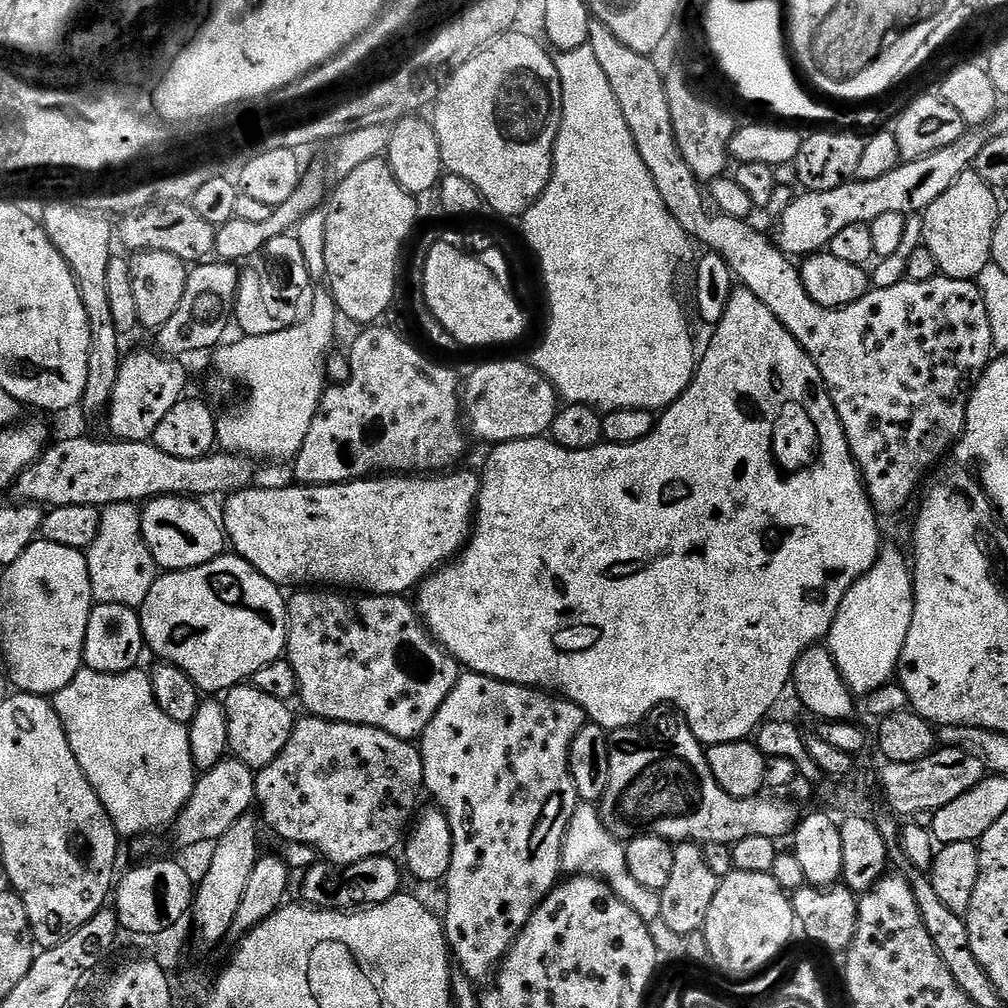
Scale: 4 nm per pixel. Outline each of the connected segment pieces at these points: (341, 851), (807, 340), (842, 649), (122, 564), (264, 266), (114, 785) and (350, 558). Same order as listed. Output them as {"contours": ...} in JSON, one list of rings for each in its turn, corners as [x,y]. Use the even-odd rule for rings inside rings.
{"contours":[[[[311,714],[303,718],[292,727],[290,742],[286,742],[282,754],[256,772],[256,804],[266,828],[268,823],[281,841],[314,846],[316,853],[336,868],[395,853],[417,815],[420,792],[422,796],[425,791],[419,747],[370,726],[322,720]]],[[[593,19],[590,26],[586,47],[594,50],[594,58],[598,58],[598,63],[602,65],[602,71],[605,72],[606,79],[610,81],[610,86],[614,90],[614,98],[618,98],[618,107],[621,108],[623,116],[626,117],[626,126],[630,126],[630,134],[634,134],[634,146],[638,146],[638,154],[642,154],[642,162],[646,162],[646,170],[650,170],[650,178],[654,178],[654,186],[658,186],[658,195],[661,196],[666,210],[670,210],[674,222],[678,222],[678,226],[682,226],[682,230],[689,238],[695,243],[697,240],[698,243],[705,244],[708,247],[705,249],[709,253],[721,256],[728,264],[733,277],[739,281],[743,288],[750,290],[750,294],[754,294],[754,298],[758,298],[758,302],[765,304],[769,308],[770,314],[774,314],[774,318],[778,318],[778,322],[782,322],[782,326],[786,326],[786,330],[798,342],[798,346],[802,346],[802,350],[806,350],[806,354],[810,354],[814,366],[818,366],[818,374],[822,374],[822,382],[834,402],[834,410],[838,414],[838,418],[846,430],[846,442],[850,446],[856,465],[860,467],[860,476],[864,479],[864,488],[868,491],[872,509],[880,518],[898,515],[911,502],[912,495],[919,490],[924,475],[928,471],[931,473],[951,453],[952,449],[957,447],[960,435],[966,431],[968,423],[968,402],[973,399],[976,383],[980,381],[981,376],[989,368],[990,361],[993,359],[994,349],[992,335],[990,334],[990,318],[986,314],[986,302],[982,298],[980,287],[970,280],[955,280],[949,276],[938,274],[926,282],[914,282],[905,278],[896,285],[890,286],[889,289],[873,287],[862,298],[858,298],[858,302],[854,302],[845,308],[823,308],[818,306],[818,302],[814,302],[806,294],[806,286],[802,286],[799,267],[789,257],[785,256],[769,237],[767,240],[758,229],[751,228],[751,223],[735,220],[729,216],[713,214],[710,211],[705,189],[704,192],[700,189],[703,188],[701,181],[697,180],[690,170],[690,166],[686,166],[686,160],[682,158],[682,150],[678,150],[678,142],[674,138],[674,124],[670,122],[670,104],[666,102],[665,77],[662,72],[660,76],[659,70],[656,69],[655,59],[652,56],[643,56],[638,54],[636,50],[630,50],[626,46],[622,46],[622,42],[618,42],[618,38],[614,38],[614,34],[610,34],[608,27],[595,19]]],[[[885,543],[881,547],[874,566],[850,590],[846,592],[846,598],[842,598],[842,606],[838,606],[838,614],[828,631],[826,647],[832,653],[833,660],[837,664],[837,670],[841,672],[846,686],[856,698],[866,698],[874,690],[885,688],[893,683],[895,674],[901,667],[906,646],[906,634],[912,632],[912,619],[914,618],[914,586],[912,585],[912,569],[907,555],[900,553],[896,544]]],[[[114,503],[101,511],[98,537],[86,550],[95,603],[138,608],[144,604],[151,586],[160,574],[145,544],[140,513],[141,509],[135,503]]],[[[285,234],[271,239],[262,257],[243,267],[233,308],[234,322],[246,336],[262,337],[304,321],[312,313],[316,293],[314,277],[306,269],[306,262],[295,235]]],[[[81,667],[80,672],[74,674],[70,686],[62,686],[62,690],[58,690],[55,696],[51,697],[51,702],[58,714],[58,718],[62,718],[62,726],[66,730],[70,750],[74,750],[74,758],[78,758],[78,766],[82,766],[82,774],[86,774],[90,786],[94,786],[94,794],[98,794],[102,806],[106,806],[106,810],[112,819],[112,824],[116,828],[116,834],[121,838],[144,836],[147,832],[158,831],[159,828],[171,829],[175,825],[176,819],[180,817],[180,811],[186,806],[188,799],[192,797],[192,791],[195,790],[198,779],[198,769],[194,758],[190,754],[190,738],[188,737],[187,727],[174,722],[174,718],[168,717],[162,710],[162,706],[158,706],[158,702],[152,693],[151,675],[147,671],[140,671],[133,670],[122,674],[102,674],[101,672]]],[[[460,471],[427,478],[420,474],[380,474],[347,484],[244,488],[225,499],[222,527],[231,551],[281,589],[327,586],[332,590],[357,588],[357,593],[374,596],[404,596],[437,568],[455,560],[472,535],[481,477]]]]}

